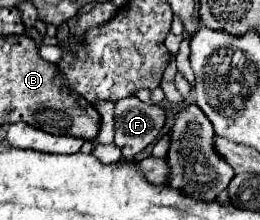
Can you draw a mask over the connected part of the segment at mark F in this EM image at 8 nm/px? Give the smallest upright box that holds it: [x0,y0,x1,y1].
[115,96,165,160]

